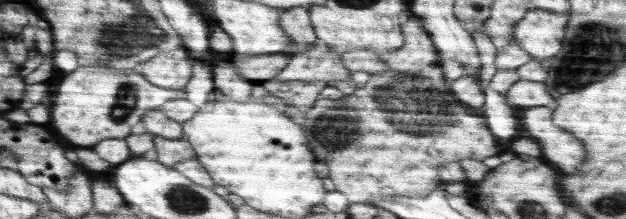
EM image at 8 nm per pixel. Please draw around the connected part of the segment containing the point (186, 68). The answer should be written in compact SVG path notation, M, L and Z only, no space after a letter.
M157 54L152 60L138 64L138 72L153 86L162 89L184 90L192 76L192 64L181 56Z

